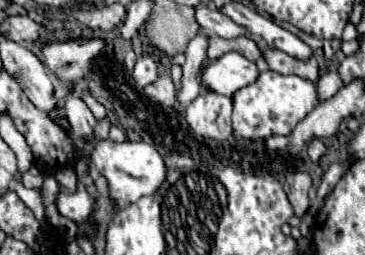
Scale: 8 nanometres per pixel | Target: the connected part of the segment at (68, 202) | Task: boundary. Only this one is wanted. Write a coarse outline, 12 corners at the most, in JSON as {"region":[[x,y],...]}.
{"region":[[59,187],[57,211],[93,231],[89,213],[93,197],[85,189]]}

